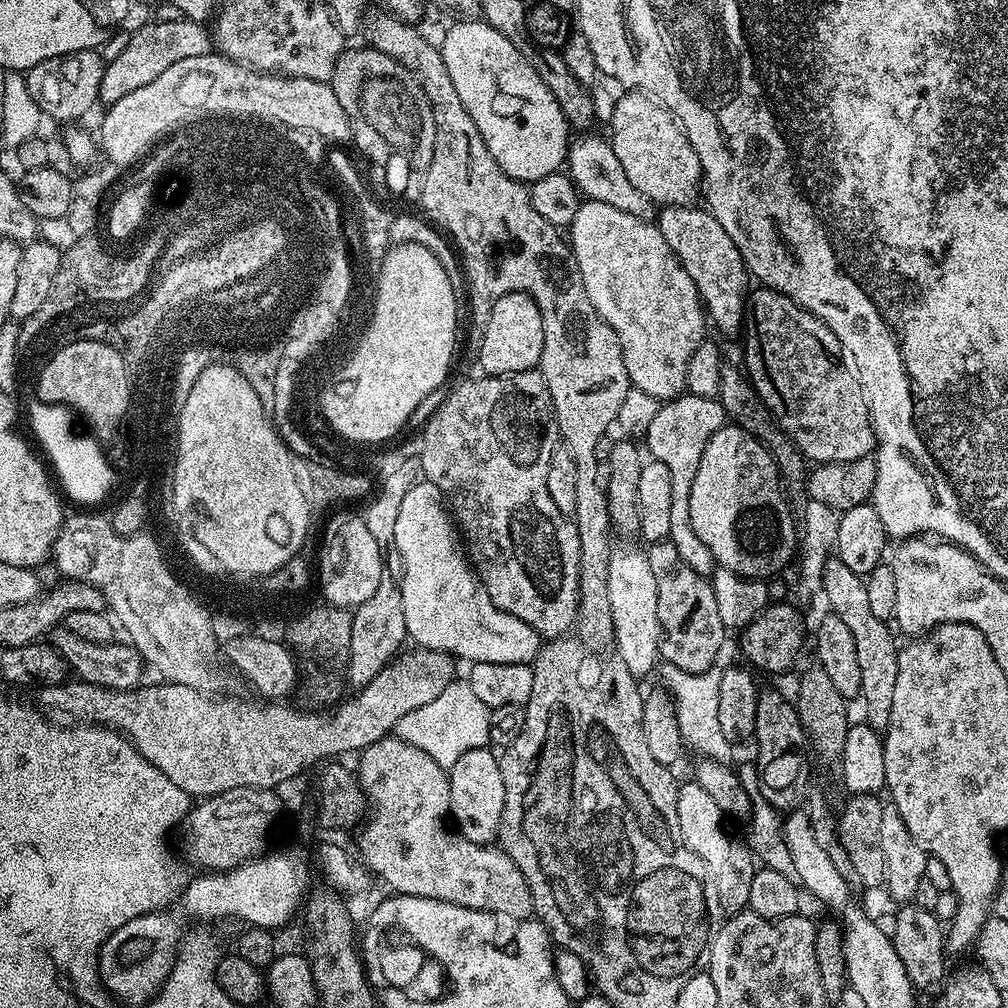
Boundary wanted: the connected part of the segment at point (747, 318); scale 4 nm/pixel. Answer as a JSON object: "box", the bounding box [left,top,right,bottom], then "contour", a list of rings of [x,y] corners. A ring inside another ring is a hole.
{"box":[742,286,878,464],"contour":[[[756,286],[748,293],[748,299],[744,305],[744,322],[742,325],[742,337],[744,336],[744,360],[748,363],[746,375],[752,382],[758,395],[764,399],[764,404],[776,417],[777,424],[784,429],[784,433],[796,444],[797,450],[809,461],[816,464],[837,464],[838,462],[854,462],[871,457],[878,448],[878,437],[872,429],[872,415],[868,413],[868,400],[864,396],[864,388],[860,385],[860,379],[850,367],[849,361],[844,355],[844,347],[834,338],[832,331],[822,321],[806,311],[800,305],[794,303],[789,296],[783,296],[773,288]]]}

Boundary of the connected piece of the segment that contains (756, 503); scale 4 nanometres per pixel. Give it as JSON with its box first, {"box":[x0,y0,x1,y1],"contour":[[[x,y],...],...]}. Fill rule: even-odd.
{"box":[690,426,798,578],"contour":[[[725,426],[712,435],[710,442],[706,442],[706,450],[702,450],[702,462],[698,462],[698,474],[694,477],[694,486],[690,486],[690,526],[694,526],[694,534],[702,538],[704,545],[710,550],[710,554],[716,559],[717,565],[726,570],[734,570],[740,576],[750,576],[753,578],[772,578],[780,572],[788,563],[793,563],[798,552],[798,520],[792,517],[792,512],[788,509],[788,500],[784,497],[785,485],[780,478],[780,472],[776,469],[774,458],[768,449],[761,444],[758,438],[754,438],[746,430],[735,426]]]}

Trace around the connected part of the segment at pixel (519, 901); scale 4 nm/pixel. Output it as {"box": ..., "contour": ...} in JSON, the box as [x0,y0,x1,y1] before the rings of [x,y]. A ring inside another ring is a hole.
{"box":[358,734,533,922],"contour":[[[389,734],[359,753],[358,760],[358,779],[370,805],[370,811],[359,829],[358,856],[373,877],[381,876],[392,887],[389,889],[401,896],[434,898],[479,912],[494,912],[501,918],[513,916],[516,922],[533,915],[530,886],[526,878],[522,878],[522,870],[518,870],[518,866],[514,866],[514,862],[499,847],[470,842],[470,838],[454,827],[448,772],[438,766],[426,750],[418,750],[418,746],[410,746],[410,742]]]}

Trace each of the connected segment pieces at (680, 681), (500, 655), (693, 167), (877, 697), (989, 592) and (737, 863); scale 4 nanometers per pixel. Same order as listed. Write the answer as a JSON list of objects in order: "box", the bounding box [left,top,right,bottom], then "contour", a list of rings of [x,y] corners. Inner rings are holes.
[{"box":[661,636,742,762],"contour":[[[726,636],[722,642],[721,648],[717,651],[717,657],[710,670],[702,671],[698,674],[692,674],[678,669],[673,664],[661,665],[663,685],[672,695],[676,704],[676,713],[678,714],[678,728],[683,736],[685,745],[692,751],[698,753],[701,757],[709,760],[718,760],[726,762],[730,760],[732,754],[731,741],[725,738],[722,733],[722,726],[718,721],[718,701],[719,687],[722,682],[722,674],[727,668],[737,665],[742,658],[739,639],[734,636]]]},{"box":[391,479,542,664],"contour":[[[421,479],[406,493],[402,506],[398,506],[398,522],[394,522],[394,538],[391,543],[400,555],[400,568],[404,577],[399,577],[402,594],[402,610],[406,614],[408,640],[413,645],[429,648],[435,652],[447,652],[453,658],[478,662],[502,662],[503,664],[531,664],[542,647],[542,638],[522,618],[506,614],[486,594],[484,584],[476,575],[462,543],[461,533],[450,515],[443,494],[429,480]]]},{"box":[610,91,702,206],"contour":[[[629,91],[614,107],[610,129],[610,143],[622,170],[626,170],[626,178],[646,198],[660,206],[692,204],[695,196],[697,199],[702,188],[698,154],[694,154],[694,146],[667,108],[647,94]]]},{"box":[822,558,900,730],"contour":[[[829,558],[822,570],[822,586],[829,599],[831,615],[842,618],[854,637],[854,650],[858,653],[858,670],[862,673],[859,699],[864,700],[863,719],[870,727],[883,730],[890,722],[890,710],[894,703],[894,686],[898,679],[898,654],[900,648],[892,637],[893,629],[872,613],[864,580],[846,562]],[[888,627],[890,629],[888,629]]]},{"box":[890,536,1004,638],"contour":[[[914,536],[895,547],[896,553],[890,556],[898,597],[894,624],[908,638],[922,636],[940,624],[962,622],[976,628],[980,618],[1000,616],[1000,588],[1004,583],[991,576],[959,543]]]},{"box":[678,782,757,914],"contour":[[[695,782],[681,783],[678,787],[678,826],[682,826],[684,844],[706,866],[712,875],[714,890],[718,890],[720,911],[724,914],[743,912],[750,902],[750,882],[754,878],[757,865],[754,857],[743,843],[740,844],[724,829],[726,815],[718,808],[714,799]]]}]

